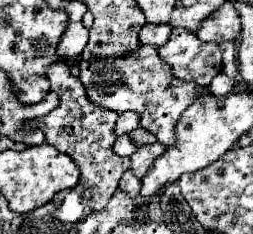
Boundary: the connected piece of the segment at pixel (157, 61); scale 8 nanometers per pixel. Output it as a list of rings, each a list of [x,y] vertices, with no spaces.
[[[138,46],[130,54],[96,58],[94,62],[80,60],[78,78],[84,84],[90,102],[114,112],[136,112],[140,116],[140,126],[150,130],[166,148],[176,140],[176,122],[180,114],[194,102],[196,90],[196,82],[180,82],[172,78],[172,72],[168,70],[168,64],[158,56],[156,46]]]

